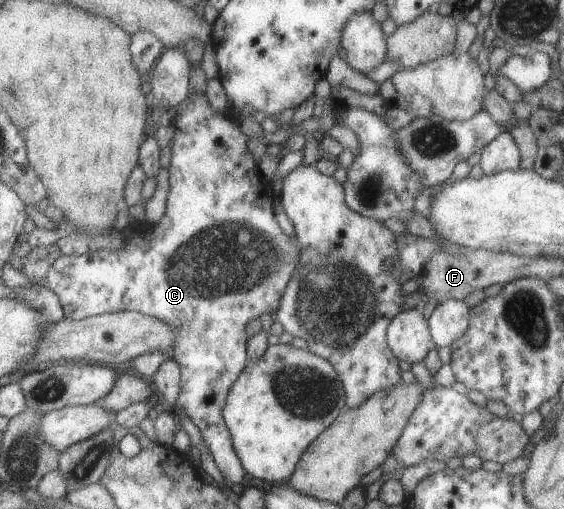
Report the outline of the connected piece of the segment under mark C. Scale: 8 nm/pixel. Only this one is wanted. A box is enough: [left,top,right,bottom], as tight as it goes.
[44,93,303,490]

